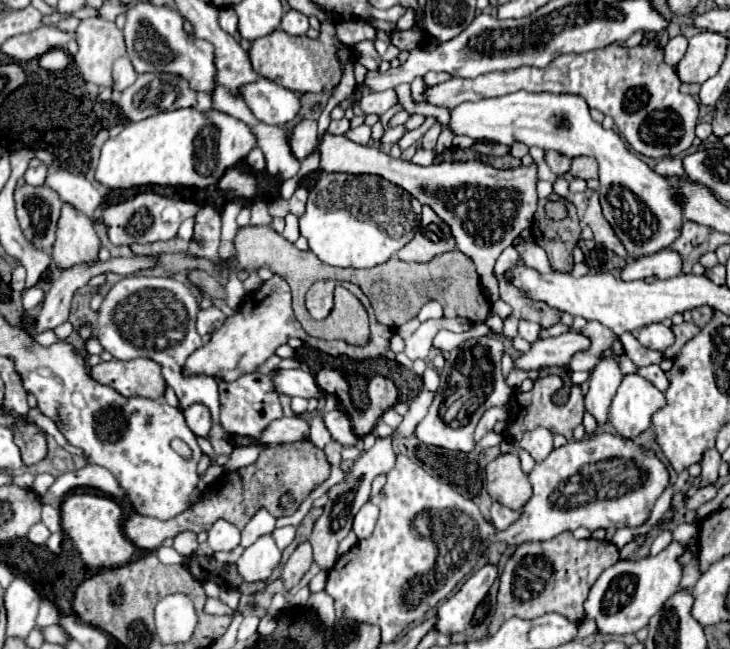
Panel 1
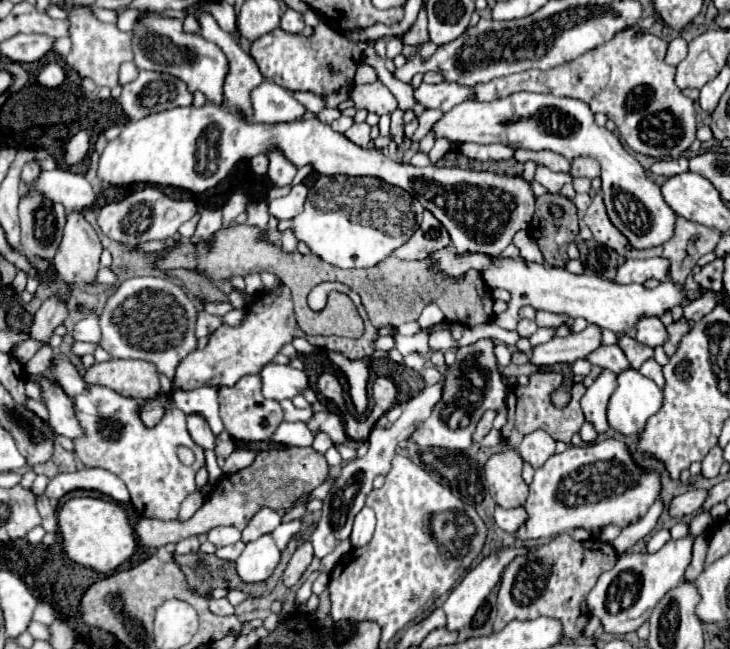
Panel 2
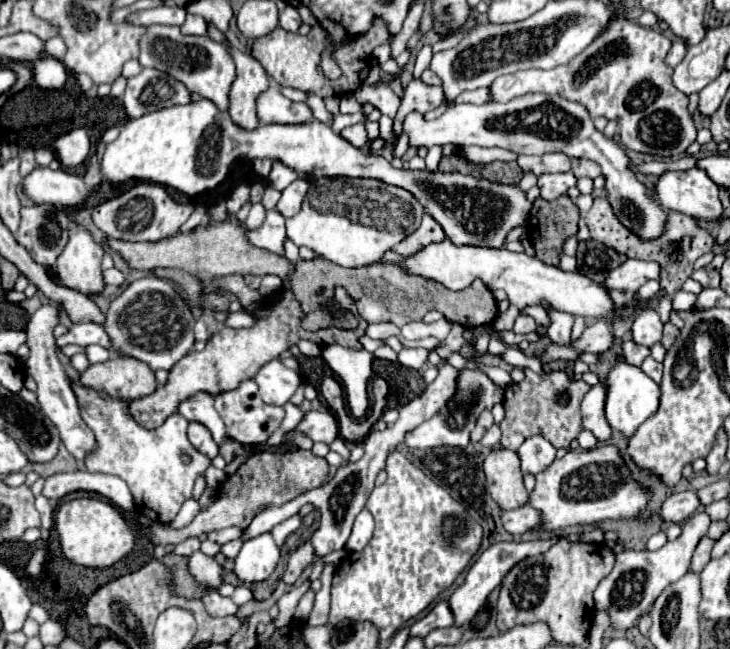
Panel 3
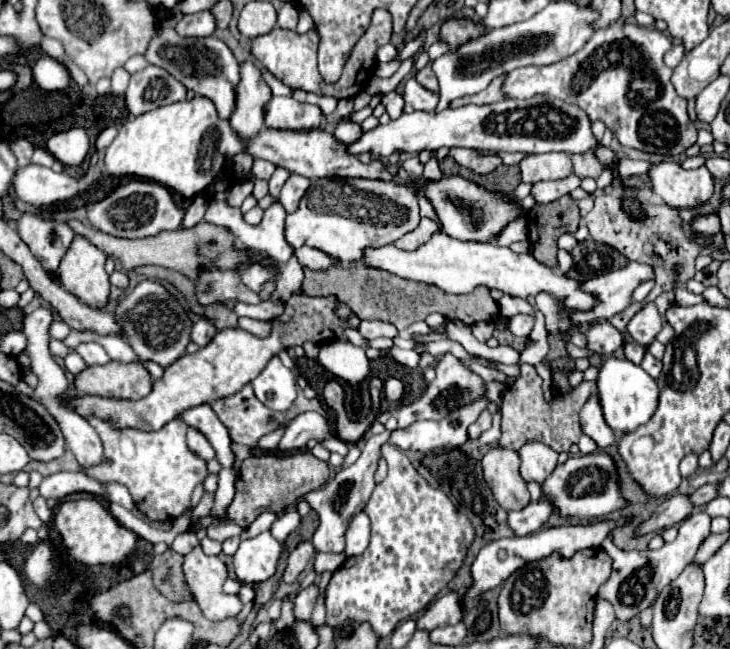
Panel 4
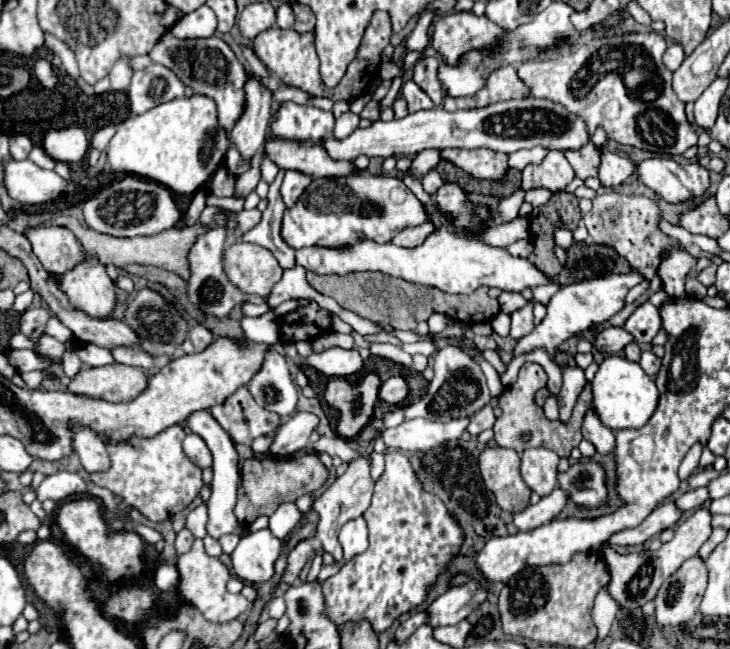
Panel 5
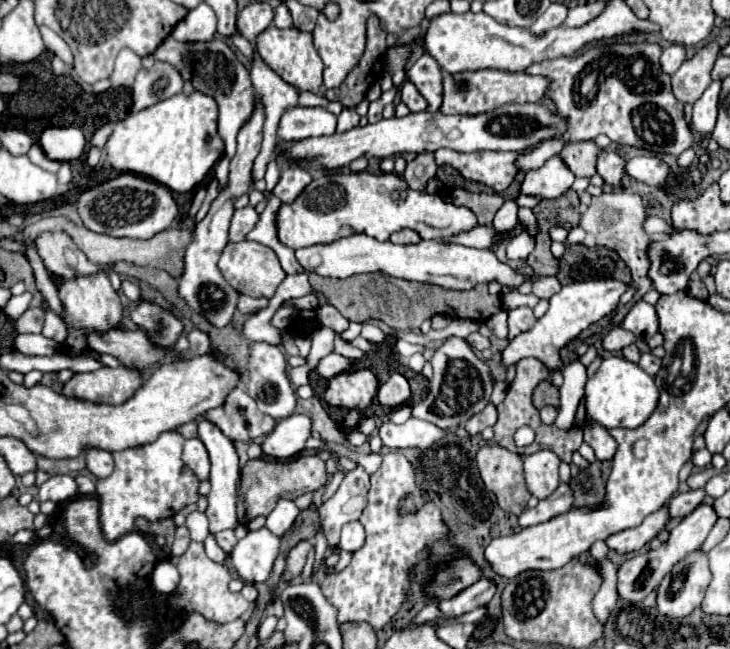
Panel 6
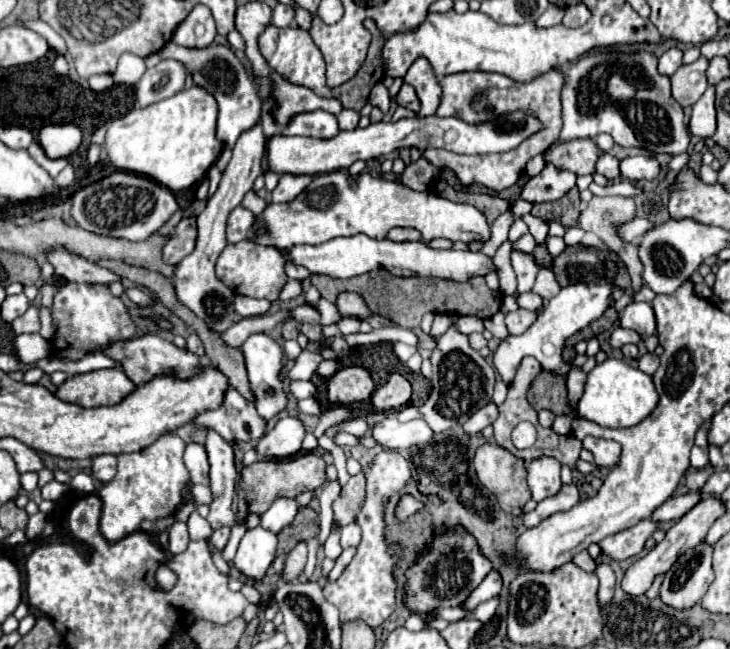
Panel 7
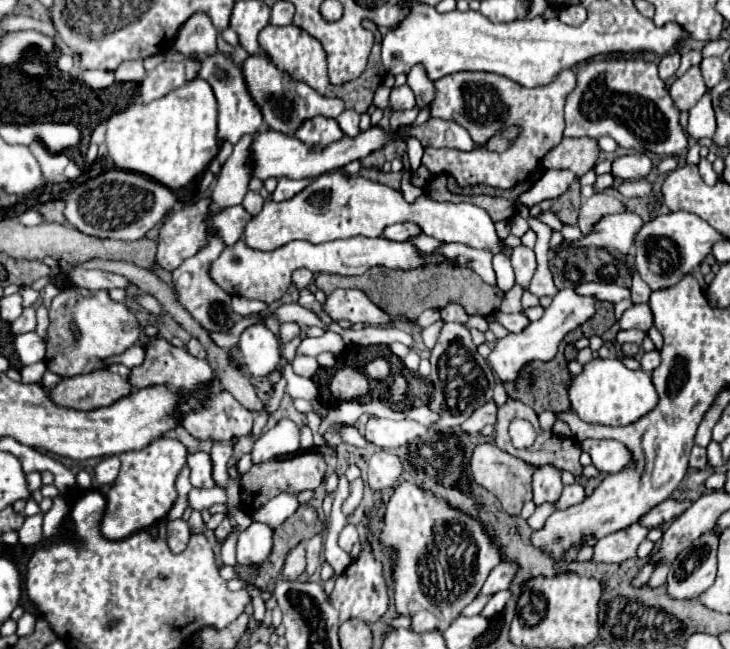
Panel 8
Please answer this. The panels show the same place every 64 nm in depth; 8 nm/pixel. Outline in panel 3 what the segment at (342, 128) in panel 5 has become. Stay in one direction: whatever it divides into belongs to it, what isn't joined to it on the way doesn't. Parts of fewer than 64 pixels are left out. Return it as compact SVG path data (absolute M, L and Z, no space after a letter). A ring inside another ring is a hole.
M354 124L354 126L348 126L340 132L340 136L344 140L348 140L352 146L362 146L366 142L366 130L364 130L364 124Z

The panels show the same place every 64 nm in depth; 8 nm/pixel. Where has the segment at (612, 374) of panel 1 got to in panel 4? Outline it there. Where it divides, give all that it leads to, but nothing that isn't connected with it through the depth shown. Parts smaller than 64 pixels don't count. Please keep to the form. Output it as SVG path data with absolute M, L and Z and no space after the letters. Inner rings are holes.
M596 394L590 396L590 400L580 410L580 424L582 424L582 432L590 436L598 444L598 448L604 450L616 442L612 428L608 428L608 424L602 418L600 402L596 400Z

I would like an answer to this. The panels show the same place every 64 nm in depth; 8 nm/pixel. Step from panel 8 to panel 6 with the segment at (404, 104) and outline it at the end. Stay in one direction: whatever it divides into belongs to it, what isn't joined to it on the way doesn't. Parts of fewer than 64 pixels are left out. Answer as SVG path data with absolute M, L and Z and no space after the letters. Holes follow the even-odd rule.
M404 82L400 88L400 100L412 110L412 112L422 112L426 110L426 100L420 96L416 86L412 82Z

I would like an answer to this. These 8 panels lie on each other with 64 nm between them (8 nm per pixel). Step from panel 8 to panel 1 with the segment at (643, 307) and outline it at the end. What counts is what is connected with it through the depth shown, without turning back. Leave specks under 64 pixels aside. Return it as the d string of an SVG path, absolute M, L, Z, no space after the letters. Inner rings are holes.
M654 322L648 326L640 328L638 334L638 342L650 350L658 350L664 352L672 342L674 342L674 334L670 328L666 328L662 322Z

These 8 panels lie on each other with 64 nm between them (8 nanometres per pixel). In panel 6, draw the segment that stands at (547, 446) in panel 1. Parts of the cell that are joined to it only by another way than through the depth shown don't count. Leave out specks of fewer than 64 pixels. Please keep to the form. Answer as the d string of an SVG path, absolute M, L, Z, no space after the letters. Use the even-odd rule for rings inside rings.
M536 452L524 458L526 486L532 496L536 496L538 500L544 500L558 488L560 484L558 466L560 466L560 460L554 452Z

